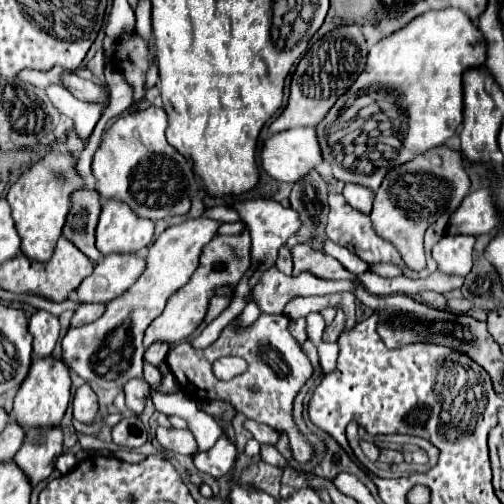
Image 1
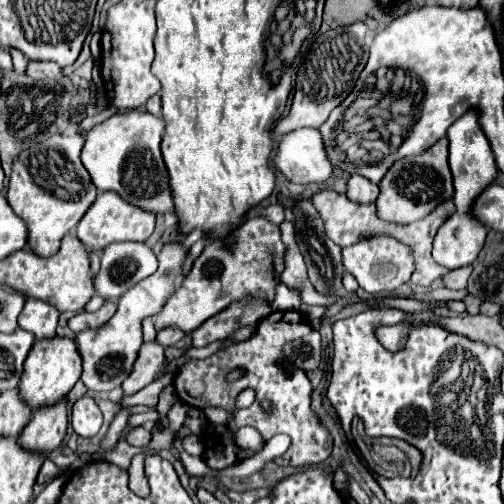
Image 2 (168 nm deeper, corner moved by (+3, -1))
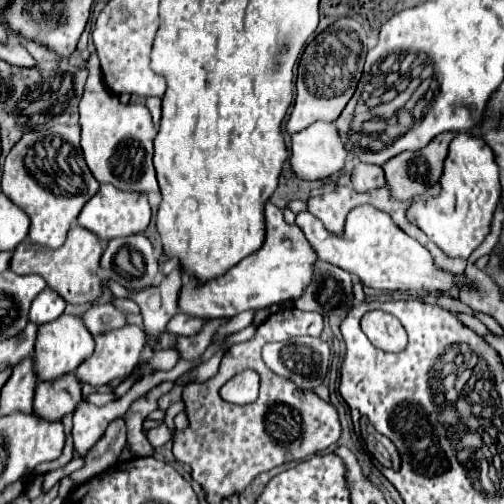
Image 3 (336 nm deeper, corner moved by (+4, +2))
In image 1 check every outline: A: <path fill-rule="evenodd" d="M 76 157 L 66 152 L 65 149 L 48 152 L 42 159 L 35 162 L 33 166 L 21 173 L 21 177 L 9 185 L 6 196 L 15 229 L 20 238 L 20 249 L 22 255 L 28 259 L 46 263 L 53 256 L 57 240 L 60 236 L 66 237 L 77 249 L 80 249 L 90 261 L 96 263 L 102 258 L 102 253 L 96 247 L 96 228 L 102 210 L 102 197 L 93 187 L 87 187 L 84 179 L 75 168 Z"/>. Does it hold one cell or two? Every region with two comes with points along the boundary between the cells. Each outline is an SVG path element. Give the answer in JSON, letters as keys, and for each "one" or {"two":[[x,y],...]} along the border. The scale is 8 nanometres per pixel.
{"A":{"two":[[84,184],[69,196],[69,206],[61,230],[62,235]]}}

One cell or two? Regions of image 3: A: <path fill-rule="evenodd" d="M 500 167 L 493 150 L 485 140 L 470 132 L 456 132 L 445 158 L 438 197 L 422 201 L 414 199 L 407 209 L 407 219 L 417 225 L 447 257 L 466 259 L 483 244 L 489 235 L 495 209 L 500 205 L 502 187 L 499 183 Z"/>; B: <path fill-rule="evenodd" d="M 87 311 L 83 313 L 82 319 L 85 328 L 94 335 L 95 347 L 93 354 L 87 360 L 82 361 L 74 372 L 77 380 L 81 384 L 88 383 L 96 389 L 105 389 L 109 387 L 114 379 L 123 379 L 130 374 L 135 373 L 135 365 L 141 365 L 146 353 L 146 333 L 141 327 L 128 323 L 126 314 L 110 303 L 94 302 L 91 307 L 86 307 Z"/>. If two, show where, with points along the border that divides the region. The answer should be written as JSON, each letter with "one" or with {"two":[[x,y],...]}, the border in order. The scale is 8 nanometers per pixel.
{"A":"one","B":{"two":[[127,323],[118,328],[94,335]]}}

